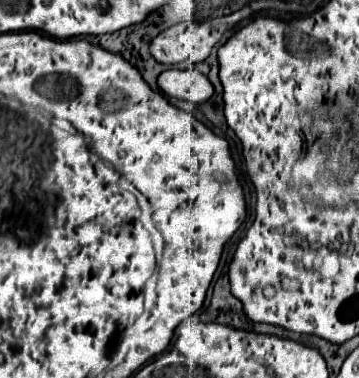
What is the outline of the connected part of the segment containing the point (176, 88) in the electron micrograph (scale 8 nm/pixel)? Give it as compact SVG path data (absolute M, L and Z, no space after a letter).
M168 69L160 73L158 87L170 97L178 97L196 105L214 95L214 87L208 77L196 69Z

